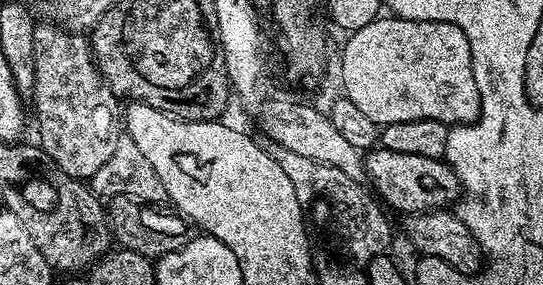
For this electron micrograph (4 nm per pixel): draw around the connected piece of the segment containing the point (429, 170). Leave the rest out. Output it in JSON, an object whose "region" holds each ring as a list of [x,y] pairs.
{"region":[[[380,147],[368,150],[364,159],[366,178],[370,182],[373,180],[372,192],[386,206],[389,204],[391,208],[398,209],[401,215],[445,209],[458,200],[461,184],[452,167],[442,159],[423,159],[423,155],[403,155],[403,151]]]}

